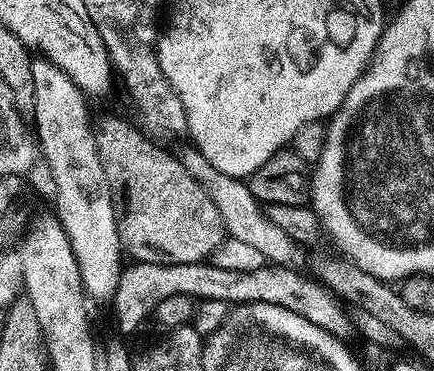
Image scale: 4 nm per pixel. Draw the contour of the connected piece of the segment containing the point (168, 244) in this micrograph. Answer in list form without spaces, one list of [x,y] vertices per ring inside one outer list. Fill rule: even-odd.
[[[118,117],[97,122],[94,142],[104,163],[104,175],[115,190],[122,189],[118,238],[134,261],[161,265],[202,263],[224,240],[220,211],[204,187],[177,156],[153,145],[140,130]]]

